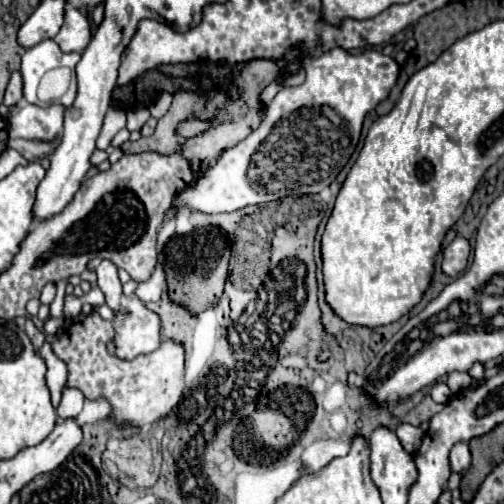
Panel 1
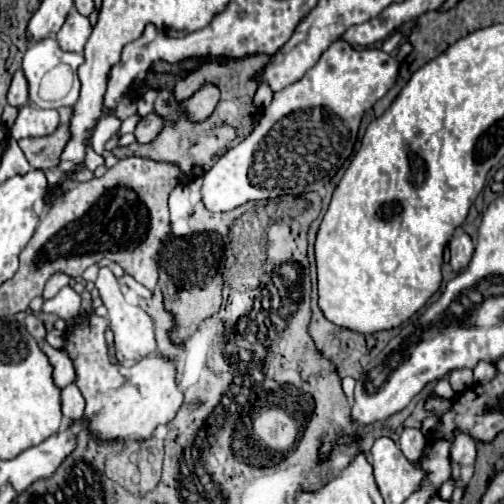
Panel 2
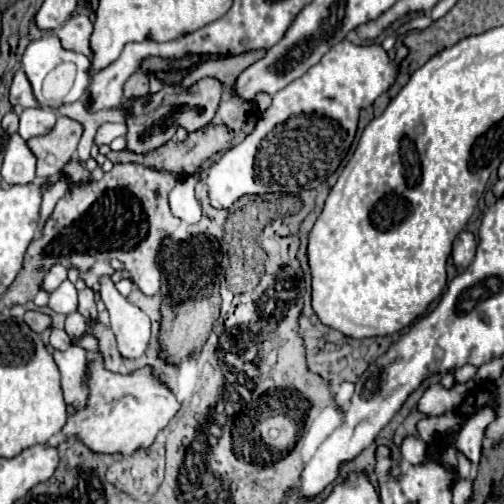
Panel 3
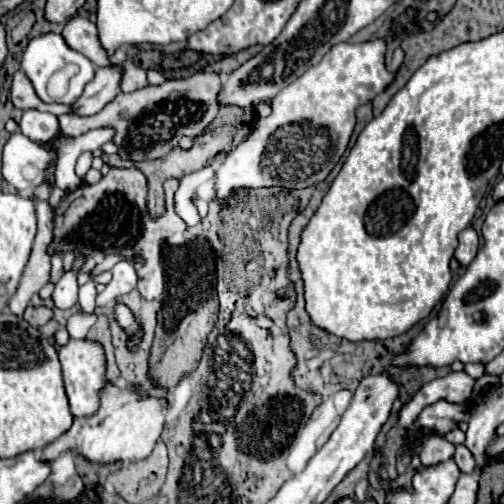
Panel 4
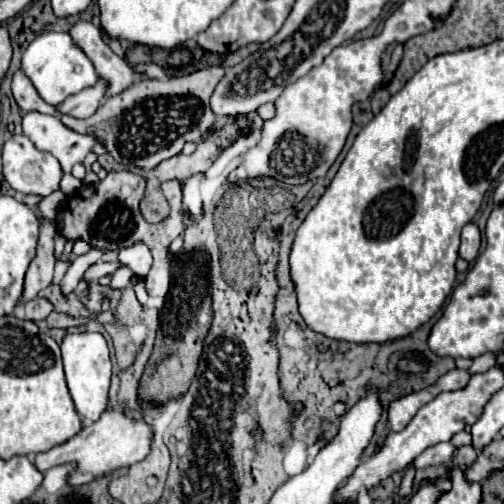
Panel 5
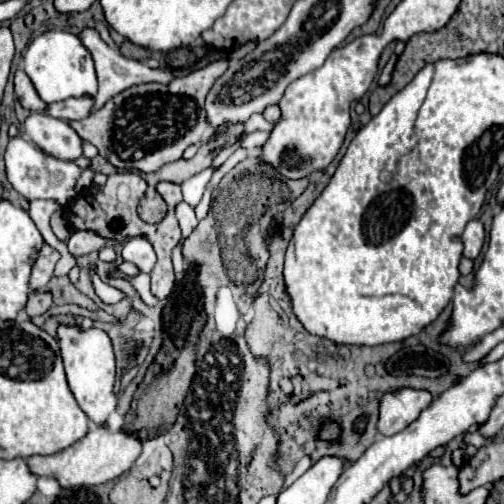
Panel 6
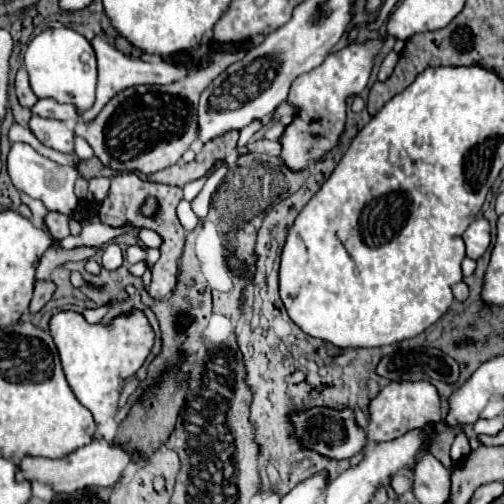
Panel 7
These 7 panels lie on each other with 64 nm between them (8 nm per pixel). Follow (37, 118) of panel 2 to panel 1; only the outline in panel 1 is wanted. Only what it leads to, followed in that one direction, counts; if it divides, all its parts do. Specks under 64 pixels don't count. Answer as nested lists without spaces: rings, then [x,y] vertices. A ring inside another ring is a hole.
[[[22,104],[18,112],[8,118],[8,136],[28,140],[52,140],[62,132],[62,122],[64,108],[58,104],[52,104],[48,108]]]

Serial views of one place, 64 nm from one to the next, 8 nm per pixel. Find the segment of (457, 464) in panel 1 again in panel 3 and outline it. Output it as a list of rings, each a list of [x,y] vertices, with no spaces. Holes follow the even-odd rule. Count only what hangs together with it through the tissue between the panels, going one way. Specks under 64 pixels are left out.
[[[484,408],[484,412],[476,412],[476,416],[470,416],[458,436],[456,448],[460,448],[472,464],[480,462],[482,456],[482,440],[484,440],[484,428],[496,418],[496,408]]]

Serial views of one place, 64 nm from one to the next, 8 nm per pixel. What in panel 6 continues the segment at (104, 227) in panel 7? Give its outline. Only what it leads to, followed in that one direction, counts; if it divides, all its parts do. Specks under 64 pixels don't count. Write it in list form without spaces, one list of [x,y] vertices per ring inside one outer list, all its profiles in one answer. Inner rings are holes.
[[[76,230],[72,234],[72,238],[68,240],[68,250],[72,252],[72,256],[84,256],[90,254],[94,250],[100,250],[106,246],[108,240],[104,240],[104,236],[96,236],[96,232],[84,232],[84,230]]]

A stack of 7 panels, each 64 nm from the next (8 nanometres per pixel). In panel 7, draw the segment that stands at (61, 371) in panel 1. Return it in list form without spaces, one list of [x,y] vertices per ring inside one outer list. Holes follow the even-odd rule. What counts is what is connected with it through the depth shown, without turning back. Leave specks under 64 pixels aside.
[[[64,310],[50,318],[50,336],[58,348],[66,380],[76,398],[94,414],[98,424],[116,414],[122,384],[136,376],[154,348],[154,330],[142,310],[116,316],[110,324],[88,324],[80,312]]]

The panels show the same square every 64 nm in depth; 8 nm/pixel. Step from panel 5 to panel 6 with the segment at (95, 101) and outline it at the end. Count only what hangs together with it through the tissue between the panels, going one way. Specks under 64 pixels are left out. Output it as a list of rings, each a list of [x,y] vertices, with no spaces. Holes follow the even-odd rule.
[[[82,96],[82,98],[68,98],[68,100],[62,100],[62,102],[52,102],[46,106],[46,112],[48,116],[54,116],[54,118],[60,118],[64,122],[72,122],[72,120],[82,120],[90,114],[90,108],[92,108],[94,100],[88,98],[88,96]]]

